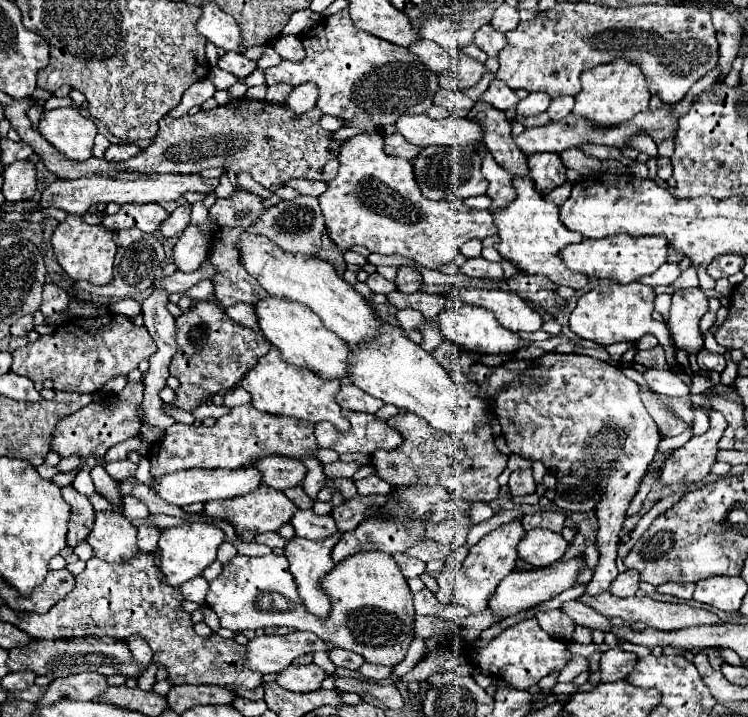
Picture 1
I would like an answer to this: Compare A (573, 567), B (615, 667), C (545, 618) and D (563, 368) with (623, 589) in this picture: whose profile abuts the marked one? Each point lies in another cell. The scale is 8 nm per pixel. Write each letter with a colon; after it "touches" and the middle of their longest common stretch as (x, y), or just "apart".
A: apart
B: apart
C: apart
D: touches (612, 581)

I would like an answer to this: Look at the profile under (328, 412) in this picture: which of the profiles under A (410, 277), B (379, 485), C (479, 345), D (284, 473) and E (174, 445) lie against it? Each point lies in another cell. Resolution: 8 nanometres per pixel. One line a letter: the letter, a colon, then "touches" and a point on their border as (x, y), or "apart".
A: apart
B: apart
C: apart
D: apart
E: touches (280, 415)

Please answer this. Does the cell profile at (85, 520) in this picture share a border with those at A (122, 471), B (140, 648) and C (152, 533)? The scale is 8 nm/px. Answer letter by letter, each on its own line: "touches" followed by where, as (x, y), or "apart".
A: apart
B: apart
C: apart

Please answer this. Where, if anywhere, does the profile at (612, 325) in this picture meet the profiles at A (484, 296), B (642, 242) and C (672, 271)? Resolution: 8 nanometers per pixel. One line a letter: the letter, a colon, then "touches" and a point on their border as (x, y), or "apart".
A: apart
B: touches (623, 283)
C: touches (645, 283)

